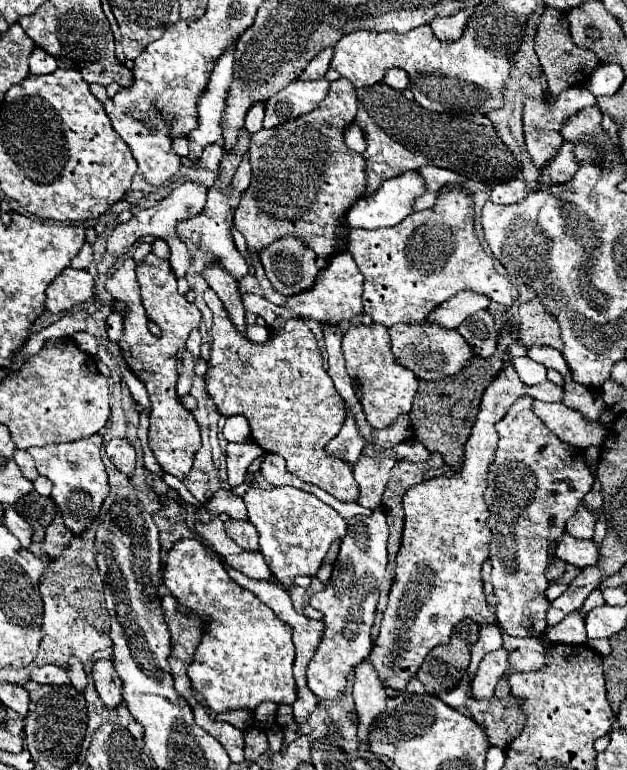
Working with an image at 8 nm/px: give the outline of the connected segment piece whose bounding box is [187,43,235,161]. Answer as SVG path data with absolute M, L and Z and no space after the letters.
M231 43L215 61L209 83L201 97L197 99L197 117L199 127L187 135L189 139L189 159L201 157L201 151L209 143L217 143L221 139L221 117L225 115L227 91L233 83L233 67L235 67L235 43Z

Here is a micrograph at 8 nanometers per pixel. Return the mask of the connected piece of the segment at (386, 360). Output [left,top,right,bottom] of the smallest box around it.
[343,325,417,429]

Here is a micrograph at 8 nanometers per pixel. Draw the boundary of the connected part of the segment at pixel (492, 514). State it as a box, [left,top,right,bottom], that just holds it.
[485,395,593,637]

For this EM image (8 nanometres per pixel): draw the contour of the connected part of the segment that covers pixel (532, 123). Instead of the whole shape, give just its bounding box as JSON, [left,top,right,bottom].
[523,87,595,167]

